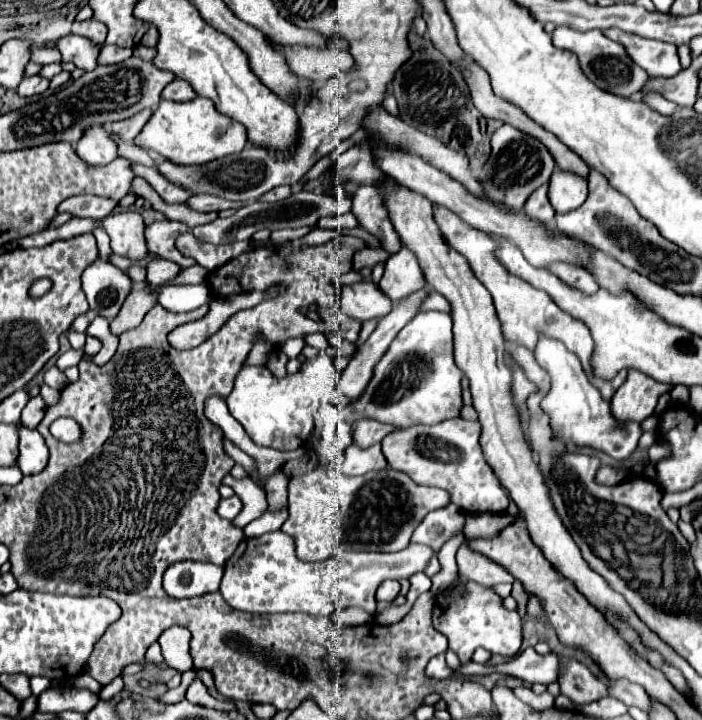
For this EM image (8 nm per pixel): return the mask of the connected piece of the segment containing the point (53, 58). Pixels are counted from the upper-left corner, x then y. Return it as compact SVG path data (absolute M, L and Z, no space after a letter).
M33 49L31 61L33 61L33 63L39 63L39 65L59 63L59 61L61 61L61 53L59 53L57 49Z

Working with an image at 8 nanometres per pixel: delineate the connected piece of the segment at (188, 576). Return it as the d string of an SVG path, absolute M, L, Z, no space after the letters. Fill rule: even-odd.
M203 561L176 562L163 575L163 589L171 597L189 599L219 589L223 567Z

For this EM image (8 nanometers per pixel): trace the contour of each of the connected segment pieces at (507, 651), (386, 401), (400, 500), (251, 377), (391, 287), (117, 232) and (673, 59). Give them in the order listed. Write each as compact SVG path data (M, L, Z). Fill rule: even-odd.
M465 583L467 593L461 597L441 595L437 599L433 611L433 625L449 639L449 649L453 649L461 663L469 661L477 647L485 647L491 653L499 653L505 657L517 655L521 647L521 617L517 611L507 611L501 605L501 597L491 589L481 587L477 583Z
M425 311L415 315L389 345L389 351L377 361L373 377L361 397L351 401L359 417L389 423L393 427L409 427L413 423L433 425L459 415L461 401L461 369L453 361L451 315L441 311Z
M325 461L321 469L289 481L289 519L283 523L283 533L295 539L297 555L303 561L327 559L333 549L345 547L347 539L349 549L401 551L429 511L451 503L445 489L417 485L403 471L387 467L361 477L347 477L335 471L335 463Z
M325 351L307 359L297 373L287 373L285 377L275 377L265 365L249 365L239 371L227 405L253 443L279 451L295 451L311 439L313 413L319 407L321 395L325 395L329 387L335 387L335 379L337 369Z
M401 247L401 251L397 251L387 259L383 279L379 281L379 289L391 301L399 301L423 287L425 287L425 273L421 271L417 257L413 257L407 247Z
M119 211L101 221L89 221L91 227L101 223L113 243L113 253L129 259L141 259L145 255L145 223L135 211Z
M607 29L605 35L627 49L627 55L647 71L649 77L673 77L683 71L677 55L677 47L671 43L651 41L645 37L637 37L633 33L625 33L621 29Z

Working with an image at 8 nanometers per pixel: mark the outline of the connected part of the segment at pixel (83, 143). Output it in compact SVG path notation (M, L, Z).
M93 127L79 139L79 143L75 147L75 153L89 167L103 167L103 165L109 165L117 157L117 147L109 139L105 129Z

